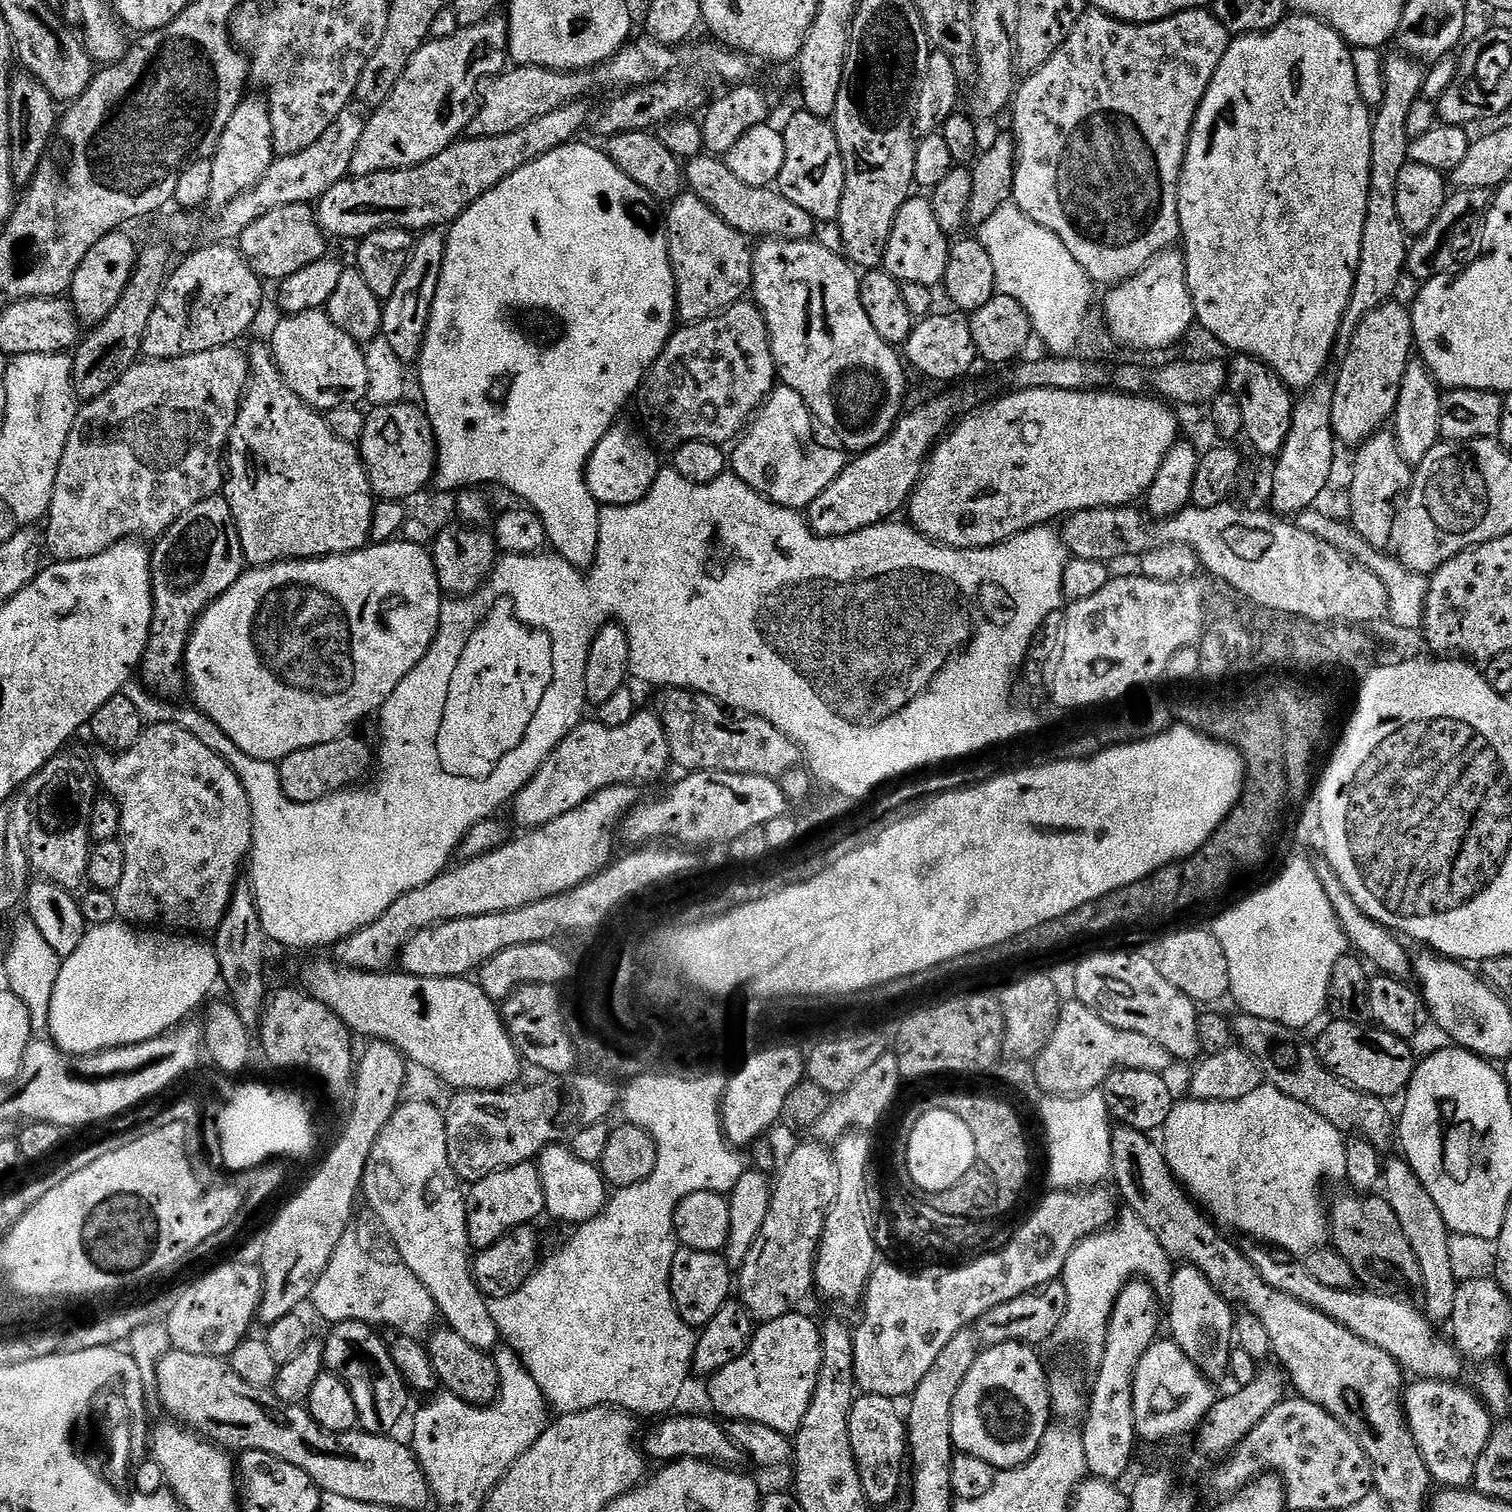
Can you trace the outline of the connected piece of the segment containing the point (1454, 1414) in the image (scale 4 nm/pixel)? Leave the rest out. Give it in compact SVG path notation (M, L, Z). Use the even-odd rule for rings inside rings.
M1417 1379L1416 1384L1407 1385L1402 1396L1404 1405L1404 1419L1408 1422L1408 1429L1422 1454L1422 1462L1426 1462L1426 1470L1437 1485L1445 1489L1467 1489L1473 1483L1472 1475L1476 1469L1476 1462L1480 1457L1494 1427L1493 1413L1489 1412L1484 1401L1471 1387L1463 1388L1463 1383L1451 1380Z

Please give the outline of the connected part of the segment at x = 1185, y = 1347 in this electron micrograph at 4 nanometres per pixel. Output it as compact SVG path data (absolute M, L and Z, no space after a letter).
M1184 1264L1183 1266L1177 1267L1175 1271L1173 1271L1172 1275L1168 1277L1168 1282L1166 1285L1166 1291L1168 1291L1168 1316L1166 1312L1166 1328L1168 1324L1168 1332L1167 1335L1172 1339L1174 1343L1180 1347L1182 1350L1182 1354L1186 1354L1186 1358L1190 1358L1190 1362L1194 1362L1196 1364L1196 1369L1205 1376L1208 1377L1209 1380L1216 1382L1219 1381L1219 1376L1222 1378L1228 1376L1228 1363L1230 1362L1230 1353L1234 1347L1234 1308L1233 1305L1229 1304L1227 1300L1224 1300L1219 1294L1218 1290L1214 1290L1214 1286L1210 1286L1210 1282L1206 1278L1204 1274L1193 1264Z

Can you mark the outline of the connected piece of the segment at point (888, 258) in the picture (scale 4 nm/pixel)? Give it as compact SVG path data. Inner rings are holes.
M910 198L898 210L894 226L890 230L890 242L886 242L886 254L882 268L900 284L918 282L922 286L935 289L946 274L950 240L938 226L931 203L927 199Z

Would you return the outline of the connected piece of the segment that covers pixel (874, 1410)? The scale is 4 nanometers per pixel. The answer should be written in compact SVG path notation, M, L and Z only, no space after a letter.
M860 1394L848 1411L848 1441L869 1505L888 1504L900 1484L900 1462L906 1458L906 1424L896 1417L896 1408L887 1396Z

